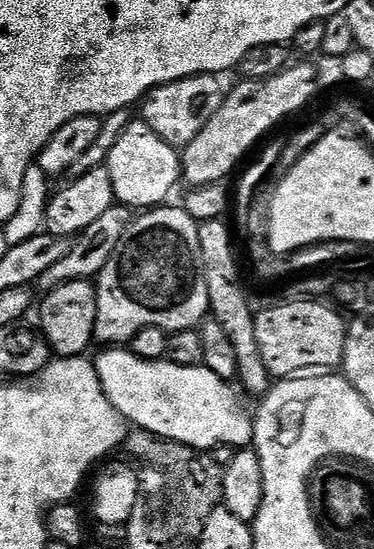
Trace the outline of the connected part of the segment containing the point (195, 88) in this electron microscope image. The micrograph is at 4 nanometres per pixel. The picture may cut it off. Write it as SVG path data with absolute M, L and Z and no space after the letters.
M199 73L193 77L183 77L160 85L157 89L150 90L142 99L144 113L142 119L166 143L170 143L177 151L182 151L190 143L210 119L214 119L214 111L224 102L226 89L220 86L221 78L210 73Z

